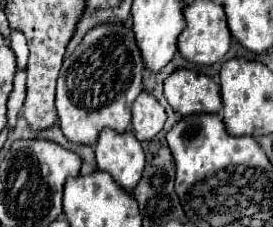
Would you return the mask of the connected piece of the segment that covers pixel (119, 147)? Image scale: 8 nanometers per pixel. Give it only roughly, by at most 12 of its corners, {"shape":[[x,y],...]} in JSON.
{"shape":[[104,129],[98,169],[134,191],[144,151],[132,133]]}

